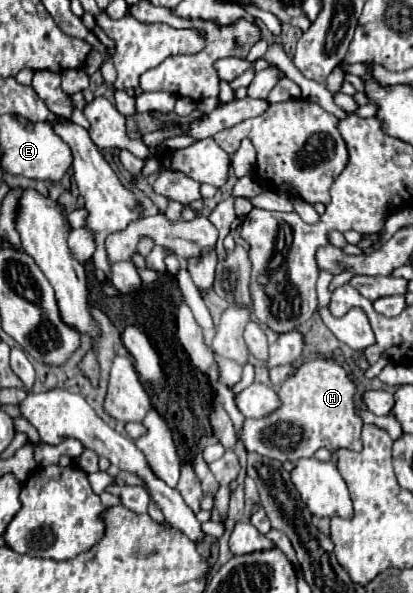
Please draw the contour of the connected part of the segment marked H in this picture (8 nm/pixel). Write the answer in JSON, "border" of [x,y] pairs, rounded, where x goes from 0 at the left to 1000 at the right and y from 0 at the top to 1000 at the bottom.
{"border":[[[782,604],[743,607],[680,648],[680,688],[637,708],[598,705],[579,739],[603,762],[622,762],[676,779],[753,772],[772,755],[792,755],[797,762],[821,755],[874,759],[879,708],[864,698],[869,681],[860,681],[860,664],[864,648],[826,614]]]}

